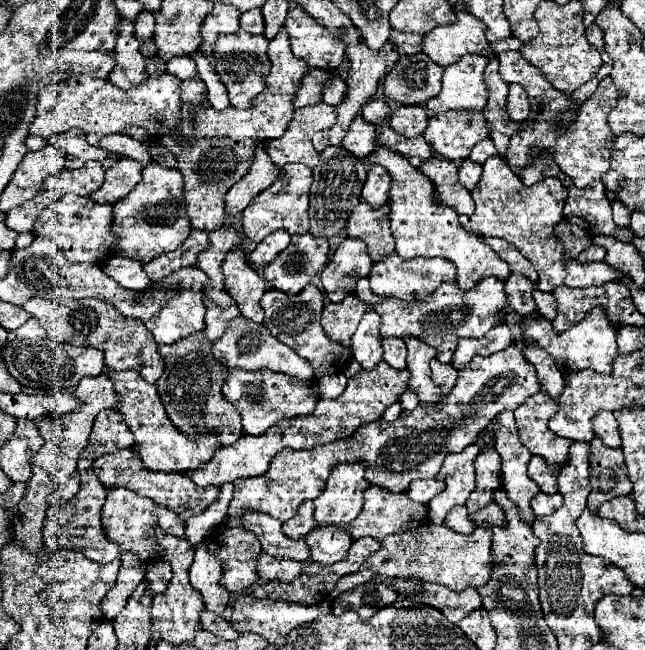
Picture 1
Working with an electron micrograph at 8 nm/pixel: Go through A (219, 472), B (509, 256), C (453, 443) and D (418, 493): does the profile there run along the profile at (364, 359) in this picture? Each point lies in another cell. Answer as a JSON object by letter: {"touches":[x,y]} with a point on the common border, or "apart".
{"A":{"touches":[372,368]},"B":"apart","C":"apart","D":"apart"}

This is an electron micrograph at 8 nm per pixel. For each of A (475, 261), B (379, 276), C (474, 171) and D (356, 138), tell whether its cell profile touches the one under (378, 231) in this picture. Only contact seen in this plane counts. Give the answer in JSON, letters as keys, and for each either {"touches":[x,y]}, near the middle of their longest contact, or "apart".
{"A":{"touches":[389,225]},"B":{"touches":[383,257]},"C":"apart","D":"apart"}

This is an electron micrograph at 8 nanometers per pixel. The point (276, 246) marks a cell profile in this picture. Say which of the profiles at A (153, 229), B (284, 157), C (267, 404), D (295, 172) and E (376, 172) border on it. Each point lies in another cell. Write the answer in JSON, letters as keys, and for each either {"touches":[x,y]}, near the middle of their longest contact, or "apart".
{"A":"apart","B":"apart","C":"apart","D":{"touches":[274,232]},"E":"apart"}

